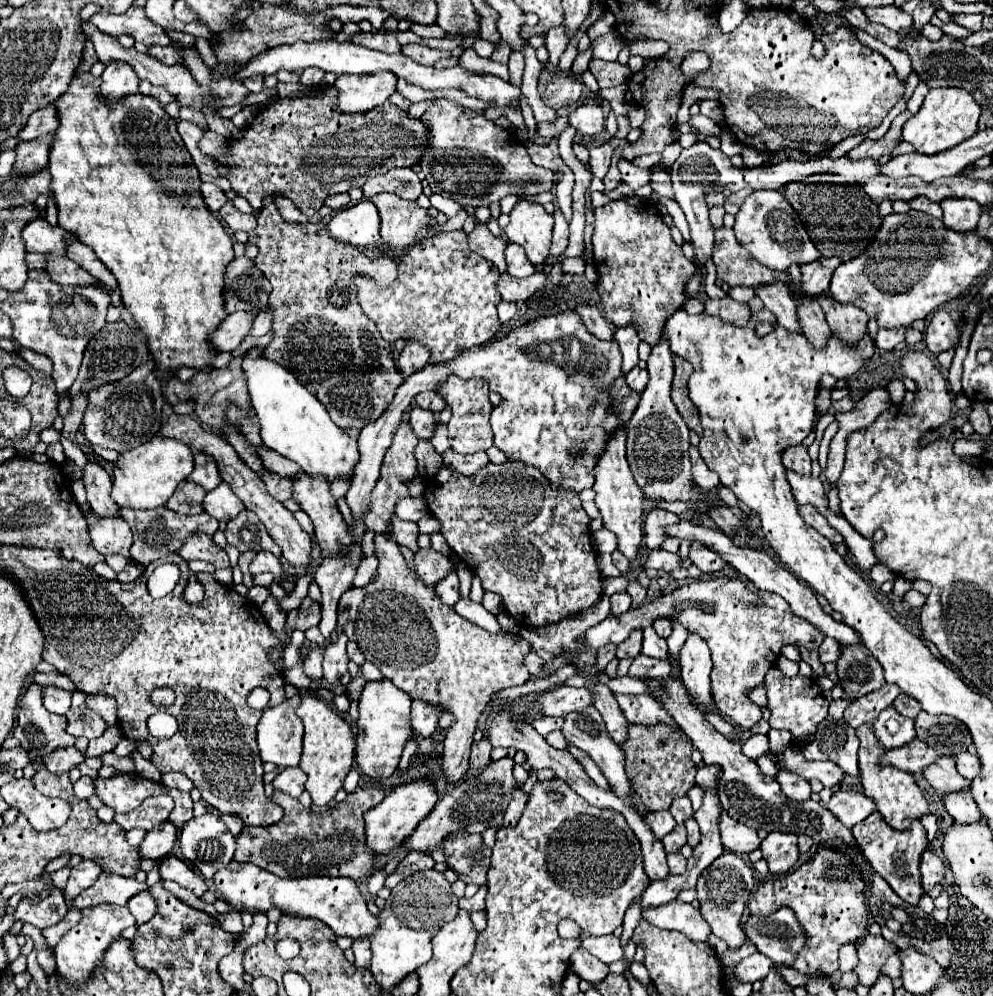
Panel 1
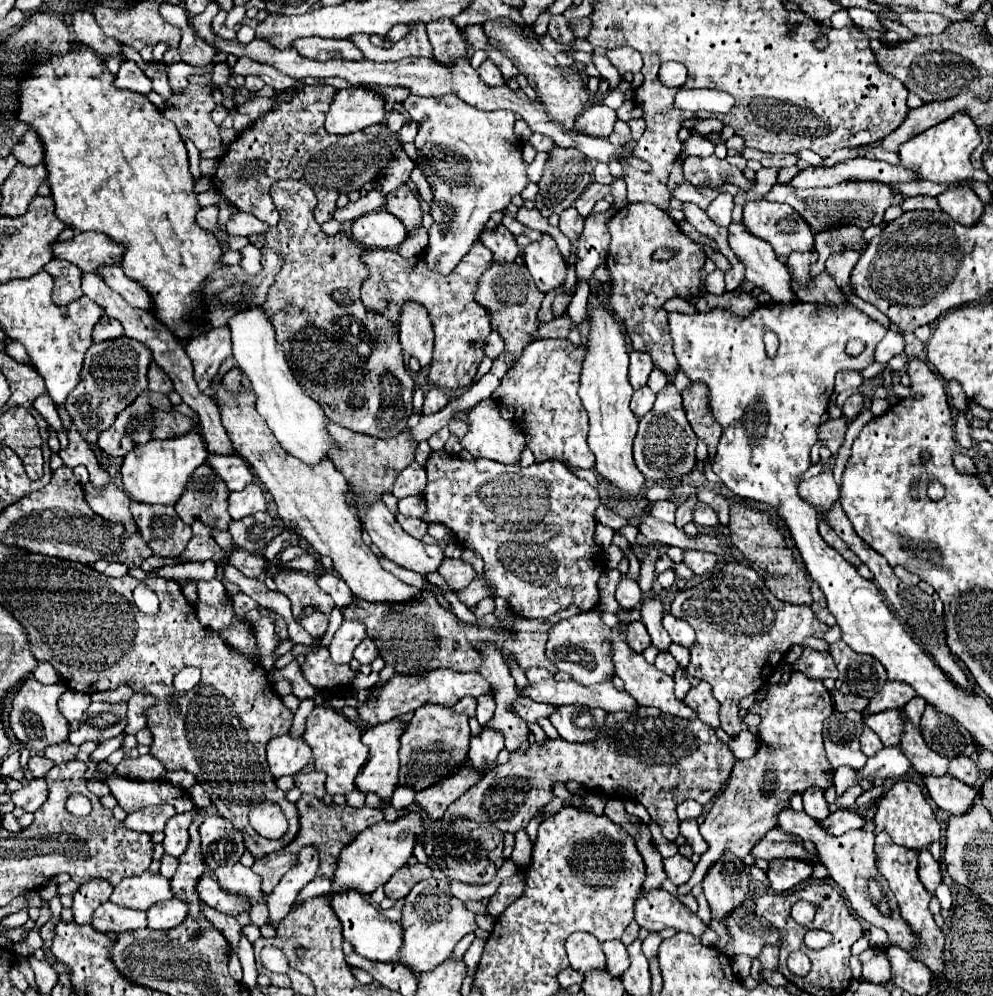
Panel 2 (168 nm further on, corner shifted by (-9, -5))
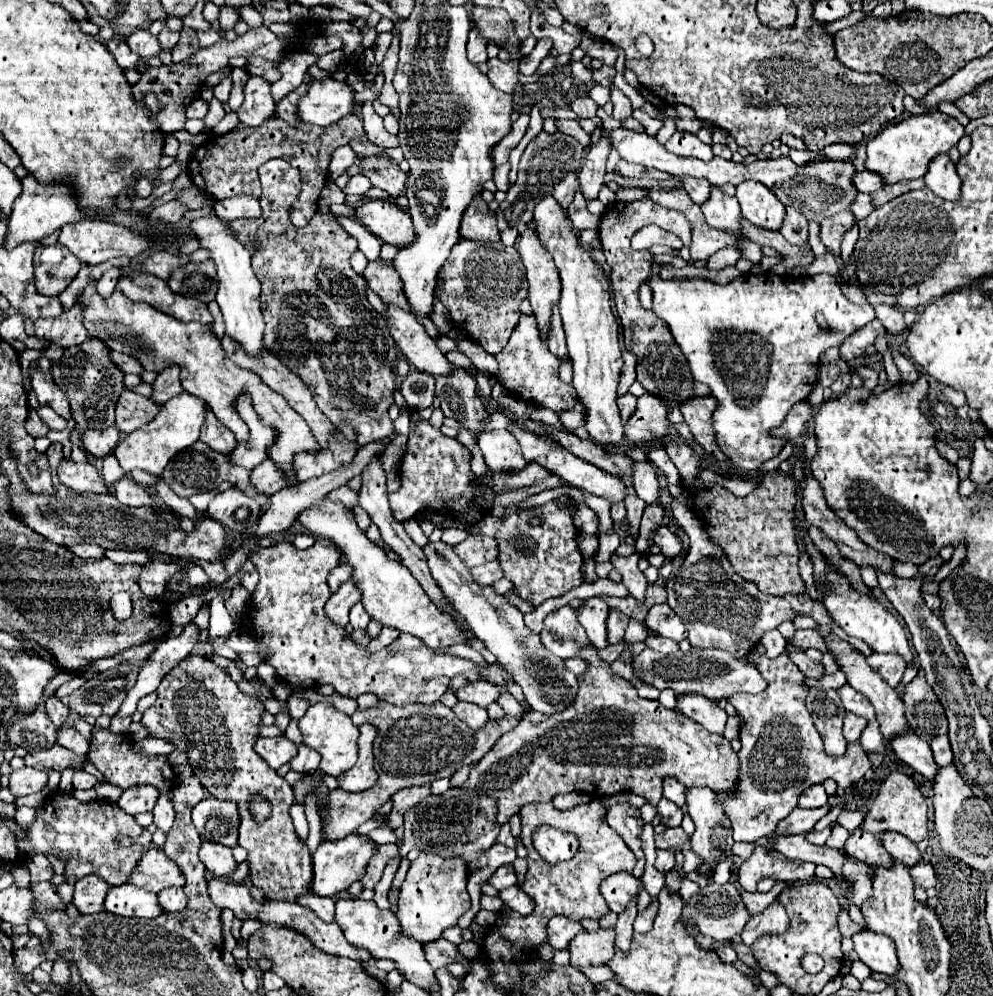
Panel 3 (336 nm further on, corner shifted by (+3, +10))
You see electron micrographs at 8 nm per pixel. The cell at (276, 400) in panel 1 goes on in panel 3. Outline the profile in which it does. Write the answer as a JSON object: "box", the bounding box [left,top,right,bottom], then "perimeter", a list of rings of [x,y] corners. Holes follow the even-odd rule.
{"box":[189,213,265,361],"perimeter":[[[215,213],[195,219],[189,223],[189,229],[195,237],[201,239],[201,247],[211,251],[211,259],[217,265],[217,279],[219,279],[219,289],[215,301],[219,303],[219,309],[225,319],[225,333],[243,347],[245,355],[257,361],[263,361],[263,331],[265,331],[265,321],[263,321],[263,309],[261,309],[261,285],[251,269],[251,255],[249,251],[233,237],[233,231],[223,223]]]}

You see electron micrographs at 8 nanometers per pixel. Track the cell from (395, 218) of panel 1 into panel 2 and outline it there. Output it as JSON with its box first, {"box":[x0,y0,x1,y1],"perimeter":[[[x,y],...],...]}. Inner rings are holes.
{"box":[385,184,421,230],"perimeter":[[[401,184],[395,188],[391,194],[387,194],[387,206],[385,206],[393,216],[397,216],[407,230],[415,228],[421,224],[421,208],[419,200],[411,192],[407,184]]]}

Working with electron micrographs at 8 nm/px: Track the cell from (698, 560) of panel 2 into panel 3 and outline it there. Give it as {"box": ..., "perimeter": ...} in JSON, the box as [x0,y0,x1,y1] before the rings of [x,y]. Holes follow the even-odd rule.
{"box":[653,525,683,559],"perimeter":[[[667,525],[659,527],[655,533],[653,533],[653,543],[657,543],[661,547],[661,553],[667,557],[667,559],[675,559],[681,555],[683,551],[683,543],[681,539],[677,537],[677,533],[669,531]]]}

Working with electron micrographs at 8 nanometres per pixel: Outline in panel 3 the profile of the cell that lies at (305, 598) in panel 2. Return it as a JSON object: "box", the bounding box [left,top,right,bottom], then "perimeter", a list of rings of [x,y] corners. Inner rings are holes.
{"box":[249,539,513,705],"perimeter":[[[317,539],[313,547],[299,551],[293,543],[275,543],[271,547],[263,547],[255,553],[251,553],[251,561],[257,565],[257,571],[261,571],[261,579],[257,585],[257,591],[251,599],[249,609],[249,631],[257,637],[259,653],[261,657],[269,657],[269,663],[275,667],[281,681],[289,685],[305,685],[305,687],[317,687],[323,683],[329,683],[335,687],[337,693],[343,697],[357,699],[363,693],[375,693],[379,699],[393,703],[393,705],[407,705],[407,703],[435,703],[441,699],[441,695],[449,689],[449,681],[457,673],[465,671],[477,671],[485,677],[485,681],[493,685],[513,685],[513,675],[501,665],[501,663],[485,663],[483,667],[461,657],[453,655],[437,655],[429,649],[411,649],[411,651],[387,651],[381,649],[377,653],[367,653],[365,649],[357,647],[351,637],[345,635],[345,629],[337,629],[327,617],[325,617],[325,601],[331,597],[331,591],[327,587],[327,573],[341,563],[341,555],[337,553],[337,547],[333,547],[331,541]]]}

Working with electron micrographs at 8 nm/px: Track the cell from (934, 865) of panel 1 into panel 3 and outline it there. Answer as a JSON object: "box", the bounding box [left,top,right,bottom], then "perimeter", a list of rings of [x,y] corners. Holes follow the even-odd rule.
{"box":[883,831,921,867],"perimeter":[[[893,831],[883,833],[883,847],[891,857],[903,861],[907,867],[913,867],[917,865],[917,861],[921,861],[921,853],[917,845],[899,833],[893,833]]]}

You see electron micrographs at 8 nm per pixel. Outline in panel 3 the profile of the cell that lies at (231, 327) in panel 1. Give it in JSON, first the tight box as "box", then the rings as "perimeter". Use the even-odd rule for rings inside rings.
{"box":[151,365,183,403],"perimeter":[[[171,365],[171,367],[163,369],[159,373],[159,377],[155,379],[151,399],[157,401],[157,403],[165,403],[165,401],[169,401],[171,397],[175,397],[179,393],[183,393],[183,387],[181,387],[181,367],[179,365]]]}

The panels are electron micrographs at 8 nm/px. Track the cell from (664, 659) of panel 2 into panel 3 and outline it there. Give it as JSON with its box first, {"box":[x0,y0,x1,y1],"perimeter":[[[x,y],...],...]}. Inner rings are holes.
{"box":[645,637,679,653],"perimeter":[[[647,637],[645,645],[659,653],[673,653],[679,649],[679,645],[673,639],[665,639],[665,637]]]}

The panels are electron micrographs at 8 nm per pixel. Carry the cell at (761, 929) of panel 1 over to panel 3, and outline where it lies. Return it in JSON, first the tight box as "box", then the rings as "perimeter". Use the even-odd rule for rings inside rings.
{"box":[683,883,751,943],"perimeter":[[[709,883],[707,887],[699,889],[683,907],[683,925],[687,929],[687,933],[691,931],[691,923],[699,925],[699,933],[709,935],[711,939],[725,943],[731,941],[735,935],[741,935],[747,921],[751,919],[743,899],[741,899],[741,891],[733,885],[733,883],[725,883],[725,885],[717,885],[717,883]]]}

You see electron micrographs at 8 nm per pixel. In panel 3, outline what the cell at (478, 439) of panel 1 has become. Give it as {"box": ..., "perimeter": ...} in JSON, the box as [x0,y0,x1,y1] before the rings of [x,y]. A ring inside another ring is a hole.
{"box":[477,429,525,471],"perimeter":[[[491,429],[477,435],[477,445],[491,471],[519,471],[525,467],[517,439],[507,429]]]}

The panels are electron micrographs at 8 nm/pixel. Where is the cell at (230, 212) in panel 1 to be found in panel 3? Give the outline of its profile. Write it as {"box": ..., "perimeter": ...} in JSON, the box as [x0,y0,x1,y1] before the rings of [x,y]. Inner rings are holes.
{"box":[215,195,261,223],"perimeter":[[[237,195],[237,197],[231,197],[231,199],[217,201],[215,203],[215,215],[225,223],[239,219],[239,217],[257,219],[257,217],[261,217],[259,199],[255,199],[251,195]]]}

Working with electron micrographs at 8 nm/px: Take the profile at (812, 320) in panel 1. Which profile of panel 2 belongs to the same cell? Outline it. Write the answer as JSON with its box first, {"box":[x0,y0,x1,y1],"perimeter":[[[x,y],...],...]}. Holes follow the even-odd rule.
{"box":[787,252,817,284],"perimeter":[[[791,252],[789,254],[789,260],[787,260],[787,266],[793,270],[795,274],[795,280],[799,284],[807,284],[809,282],[809,266],[817,262],[817,252]]]}

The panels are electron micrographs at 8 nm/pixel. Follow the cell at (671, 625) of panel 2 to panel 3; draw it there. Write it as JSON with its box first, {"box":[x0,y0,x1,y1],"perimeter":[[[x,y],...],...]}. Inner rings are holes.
{"box":[645,603,687,641],"perimeter":[[[667,603],[653,605],[647,611],[645,625],[649,629],[657,631],[663,637],[669,637],[669,639],[675,639],[675,641],[687,639],[687,629],[685,629],[683,621],[677,617],[677,613],[673,613],[673,609]]]}

